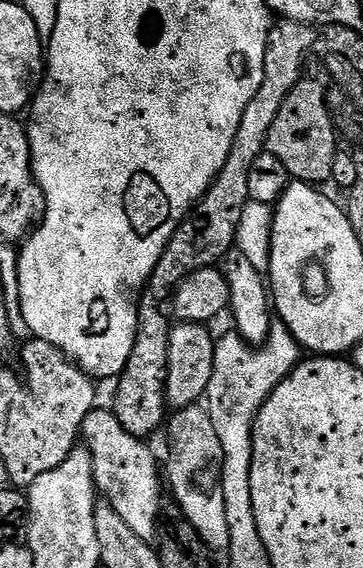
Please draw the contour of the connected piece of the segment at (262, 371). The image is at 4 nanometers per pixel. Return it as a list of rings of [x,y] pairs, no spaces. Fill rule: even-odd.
[[[279,320],[273,321],[268,339],[257,346],[235,332],[219,335],[214,352],[214,376],[210,376],[208,394],[237,394],[236,414],[245,418],[245,423],[251,424],[275,386],[298,365],[301,358],[302,347]]]

